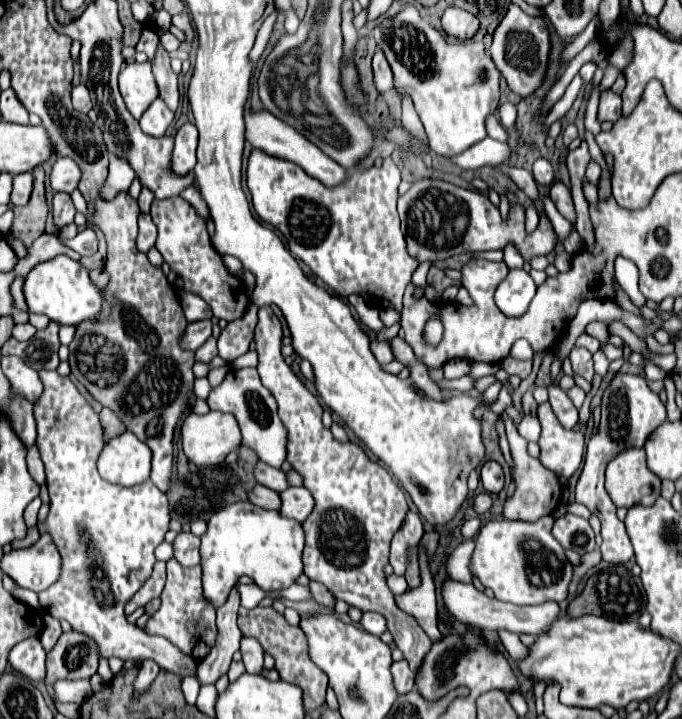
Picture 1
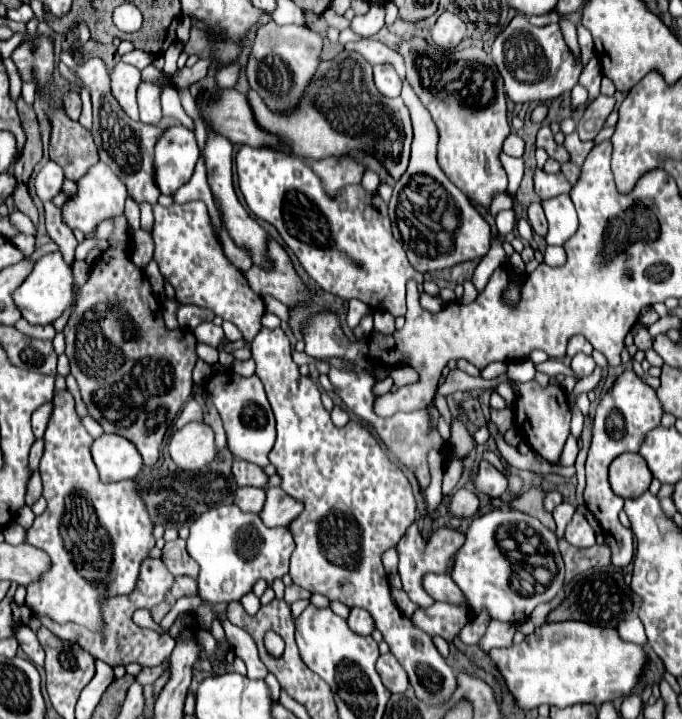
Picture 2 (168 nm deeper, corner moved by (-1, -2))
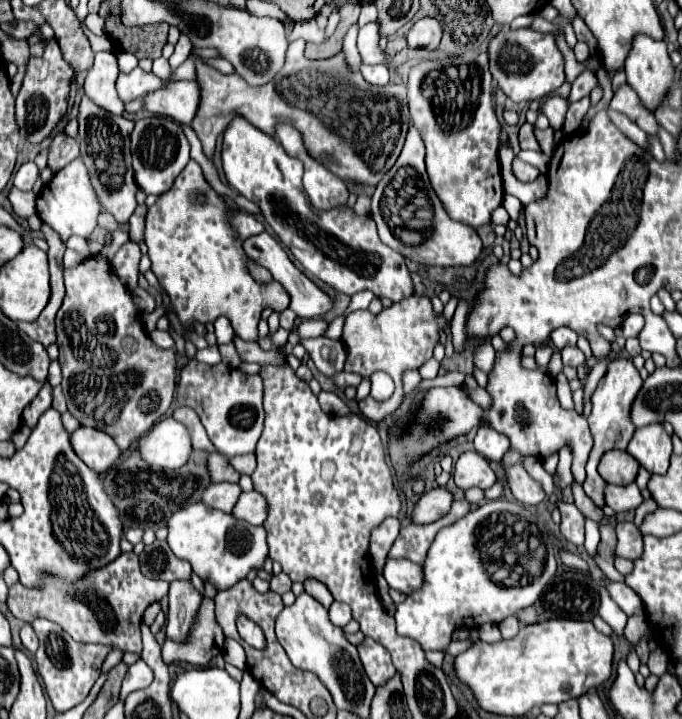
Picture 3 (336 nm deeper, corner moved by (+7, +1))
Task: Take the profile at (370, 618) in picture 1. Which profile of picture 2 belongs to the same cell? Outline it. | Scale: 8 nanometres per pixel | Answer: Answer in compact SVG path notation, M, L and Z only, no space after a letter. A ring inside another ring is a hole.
M351 608L347 624L349 624L349 628L355 634L361 634L361 636L369 636L373 632L373 628L375 628L371 614L365 612L365 610L361 610L361 608Z

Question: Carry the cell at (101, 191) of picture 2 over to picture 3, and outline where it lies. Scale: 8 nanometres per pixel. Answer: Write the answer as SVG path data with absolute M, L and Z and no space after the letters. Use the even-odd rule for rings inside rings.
M81 159L71 161L65 169L57 171L49 185L37 197L37 215L43 223L53 227L63 241L71 235L89 237L91 231L97 227L97 215L101 213L101 203L97 203L97 191L93 191L93 183L89 171Z

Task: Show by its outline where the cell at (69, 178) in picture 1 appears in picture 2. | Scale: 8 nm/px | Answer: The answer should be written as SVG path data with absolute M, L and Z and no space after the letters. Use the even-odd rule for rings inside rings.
M47 162L41 172L35 176L35 192L37 196L47 202L51 200L57 192L61 192L61 184L63 184L63 170L61 166L57 166L55 162Z

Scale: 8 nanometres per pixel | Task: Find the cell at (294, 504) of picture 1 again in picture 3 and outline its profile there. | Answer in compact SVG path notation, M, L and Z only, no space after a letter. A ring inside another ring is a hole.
M249 491L243 493L237 501L237 507L233 509L233 515L237 519L249 521L251 525L263 525L265 523L265 515L267 515L267 503L265 497L257 491Z

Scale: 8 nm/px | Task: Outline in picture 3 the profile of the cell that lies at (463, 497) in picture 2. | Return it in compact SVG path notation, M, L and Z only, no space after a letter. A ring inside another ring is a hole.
M437 487L421 495L413 509L413 521L415 523L433 523L441 515L449 513L449 507L453 505L453 493L447 487Z

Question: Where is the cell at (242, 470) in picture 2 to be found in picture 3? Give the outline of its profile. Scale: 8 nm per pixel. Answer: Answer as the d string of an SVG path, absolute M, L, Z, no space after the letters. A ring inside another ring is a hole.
M211 453L209 455L209 473L211 473L211 479L215 483L217 481L233 481L233 483L237 483L239 477L241 477L241 473L237 473L233 469L229 459L219 455L219 453Z

